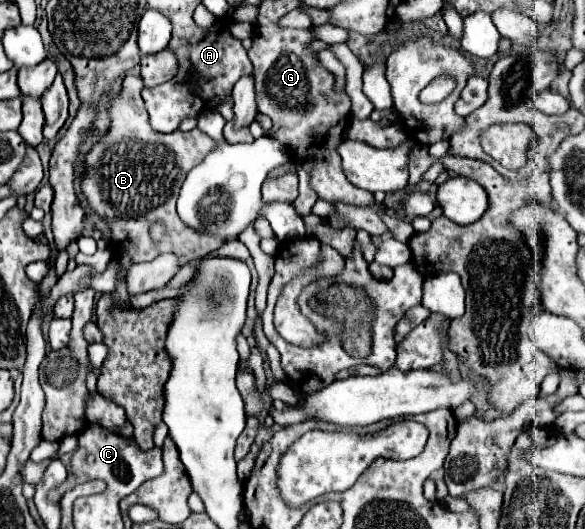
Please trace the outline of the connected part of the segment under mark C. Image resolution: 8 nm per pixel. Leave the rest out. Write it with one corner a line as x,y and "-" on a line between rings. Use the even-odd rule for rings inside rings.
88,422
86,430
82,430
82,434
78,434
78,448
72,454
70,460
70,472
66,482
62,482
60,486
56,486
56,490
52,490
48,494
50,502
58,504
62,500
62,494
66,494
66,490
72,490
74,486
100,478
108,484
110,490
118,490
118,498
124,498
128,494
132,494
142,482
156,478
164,472
164,462
162,462
162,450
158,446
154,446
154,450
142,450
132,438
124,438
120,434
114,434
112,430
102,430
102,426
94,426
92,422

